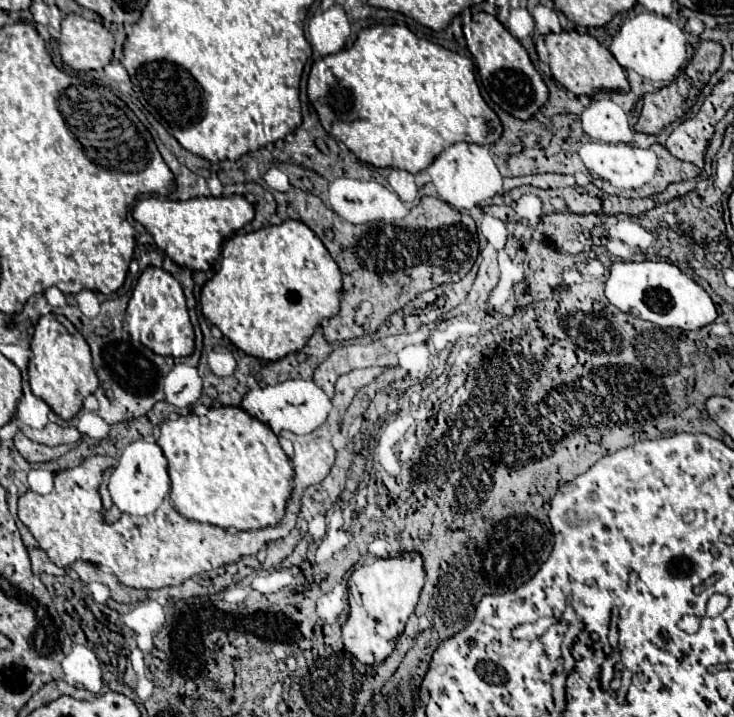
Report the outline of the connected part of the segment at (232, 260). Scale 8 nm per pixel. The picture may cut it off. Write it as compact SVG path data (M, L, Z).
M286 219L280 225L262 227L246 235L232 235L224 243L218 273L202 289L200 303L206 319L246 355L280 361L294 351L302 351L322 319L330 319L340 311L340 293L342 273L324 243L302 221Z

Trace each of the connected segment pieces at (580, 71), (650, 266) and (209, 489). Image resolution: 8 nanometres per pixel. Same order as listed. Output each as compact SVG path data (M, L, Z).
M548 33L535 39L535 47L540 60L549 67L552 77L576 97L592 97L598 91L630 91L626 71L618 65L614 55L588 33Z
M642 261L642 263L612 263L604 283L606 299L620 311L652 321L660 327L680 327L684 331L700 329L712 323L718 313L708 293L692 281L686 273L668 261Z
M210 407L202 417L188 413L176 419L168 419L160 425L160 437L156 443L168 459L168 473L172 481L170 499L182 517L198 523L218 525L222 529L236 527L238 531L262 529L282 521L286 501L290 497L288 481L294 475L294 469L282 451L278 437L266 425L246 415L240 407Z

